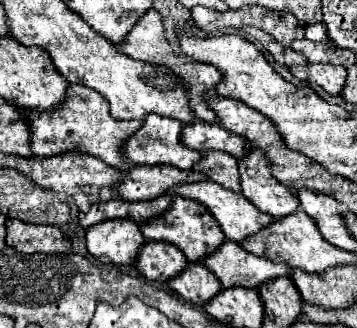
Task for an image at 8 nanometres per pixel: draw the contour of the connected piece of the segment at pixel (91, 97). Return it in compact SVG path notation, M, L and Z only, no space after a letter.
M72 84L68 88L66 100L60 108L44 112L44 114L24 110L24 114L28 116L28 124L32 128L30 148L34 156L48 158L48 156L58 156L66 152L84 152L84 154L104 160L106 164L114 168L128 166L128 158L124 156L124 144L144 124L142 120L124 122L124 120L112 118L108 110L108 100L104 100L100 92L86 88L82 84Z

